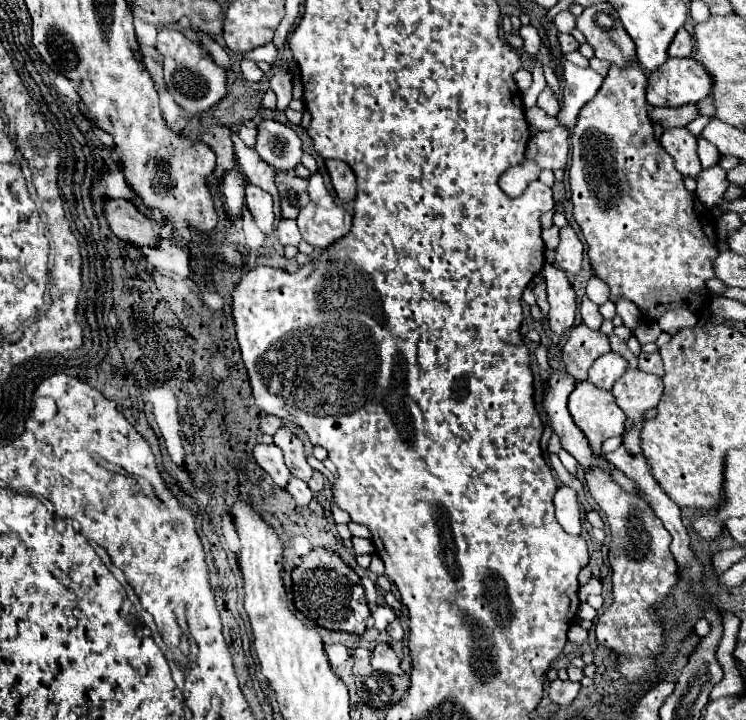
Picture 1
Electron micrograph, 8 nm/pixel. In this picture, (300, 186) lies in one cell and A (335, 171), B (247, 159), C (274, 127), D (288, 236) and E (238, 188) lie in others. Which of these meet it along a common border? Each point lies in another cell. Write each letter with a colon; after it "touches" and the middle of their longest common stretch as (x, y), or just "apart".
A: apart
B: touches (278, 193)
C: touches (284, 172)
D: touches (288, 218)
E: apart

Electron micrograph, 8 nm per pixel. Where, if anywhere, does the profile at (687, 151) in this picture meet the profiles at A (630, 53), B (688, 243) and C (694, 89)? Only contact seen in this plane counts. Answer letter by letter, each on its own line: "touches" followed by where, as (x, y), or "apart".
A: apart
B: touches (671, 159)
C: apart

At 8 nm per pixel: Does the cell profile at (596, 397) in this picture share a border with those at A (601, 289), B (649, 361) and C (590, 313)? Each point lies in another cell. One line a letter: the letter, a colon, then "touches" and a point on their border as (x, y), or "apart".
A: apart
B: apart
C: apart

